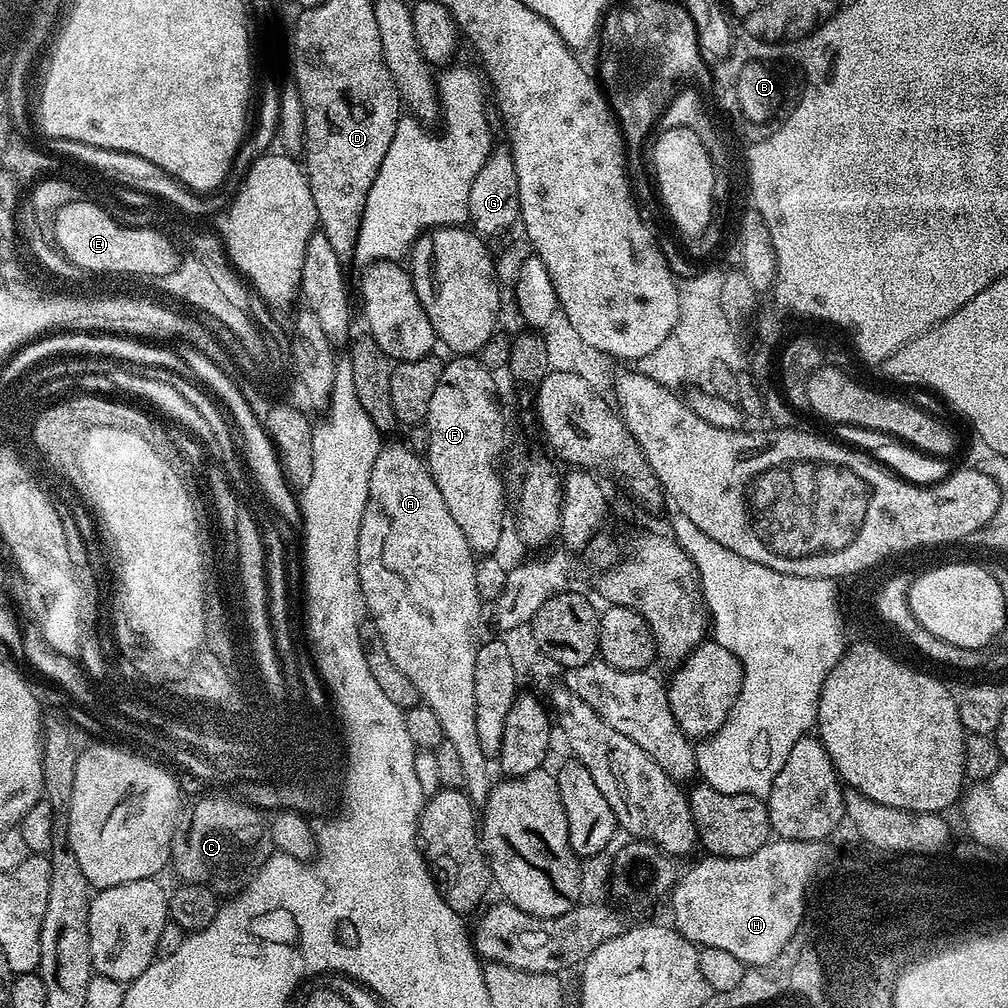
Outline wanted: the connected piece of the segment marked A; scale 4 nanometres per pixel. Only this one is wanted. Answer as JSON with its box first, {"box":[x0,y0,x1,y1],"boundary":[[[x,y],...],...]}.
{"box":[358,443,494,806],"boundary":[[[385,443],[381,447],[378,458],[374,458],[374,470],[370,470],[368,501],[366,502],[366,510],[362,514],[362,526],[358,530],[358,582],[362,590],[364,607],[370,617],[371,624],[376,627],[382,638],[386,654],[390,654],[390,662],[394,662],[394,666],[398,666],[398,670],[402,670],[402,674],[406,674],[406,678],[410,678],[410,682],[414,682],[421,701],[427,704],[430,710],[434,710],[434,714],[438,717],[438,723],[442,725],[446,743],[454,746],[458,759],[462,761],[463,791],[467,792],[473,805],[483,806],[488,801],[488,795],[492,793],[494,780],[493,777],[488,777],[490,758],[482,750],[482,742],[478,742],[478,722],[474,719],[474,658],[478,647],[476,631],[480,628],[480,607],[482,607],[482,601],[478,594],[476,561],[477,557],[473,553],[470,542],[466,542],[466,534],[462,534],[458,522],[454,522],[454,518],[450,514],[450,506],[446,506],[446,502],[442,498],[442,490],[438,490],[438,486],[430,474],[425,457],[409,448],[407,443]]]}

